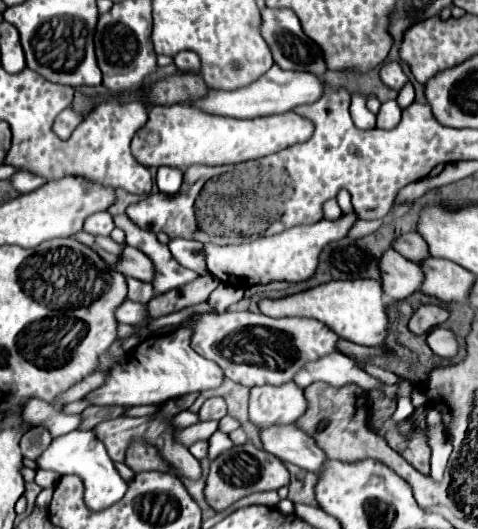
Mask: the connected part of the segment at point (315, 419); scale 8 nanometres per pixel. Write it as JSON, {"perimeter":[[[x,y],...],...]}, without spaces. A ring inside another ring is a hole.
{"perimeter":[[[314,382],[312,386],[304,388],[304,396],[308,402],[308,410],[306,414],[302,414],[296,420],[296,426],[300,430],[304,430],[306,434],[310,434],[316,444],[326,452],[328,458],[332,460],[340,460],[340,462],[356,462],[356,460],[364,460],[364,458],[376,458],[384,464],[388,464],[398,476],[402,476],[414,490],[414,498],[422,508],[434,506],[438,502],[442,502],[444,498],[444,484],[436,484],[430,476],[420,474],[416,468],[412,468],[398,452],[394,452],[386,440],[378,434],[374,434],[366,424],[366,410],[364,410],[364,398],[358,386],[342,386],[342,388],[332,388],[326,382]],[[356,396],[358,396],[358,404],[356,404]]]}

